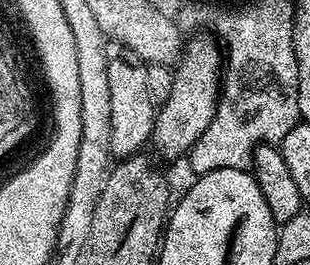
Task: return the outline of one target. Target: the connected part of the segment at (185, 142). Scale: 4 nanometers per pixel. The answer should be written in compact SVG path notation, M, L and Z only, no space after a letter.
M195 35L190 38L183 46L183 54L179 56L177 64L174 66L173 72L173 91L169 91L169 99L165 99L165 103L158 106L155 115L155 129L151 133L151 141L153 149L160 153L163 157L179 157L190 154L191 149L197 143L197 139L201 137L205 131L205 127L209 127L209 123L213 123L213 115L219 106L219 94L221 92L221 74L225 68L225 57L221 52L221 45L214 36Z

